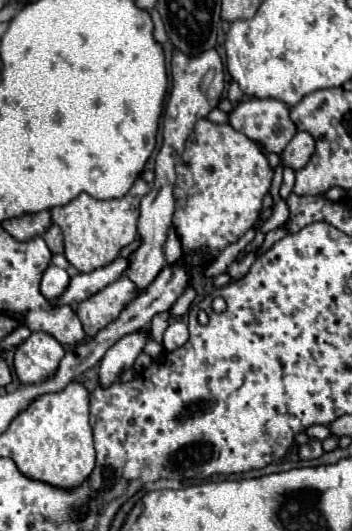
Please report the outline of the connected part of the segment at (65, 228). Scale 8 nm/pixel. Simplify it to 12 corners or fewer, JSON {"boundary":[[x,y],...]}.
{"boundary":[[138,178],[118,200],[80,194],[52,208],[64,256],[80,272],[134,242]]}

